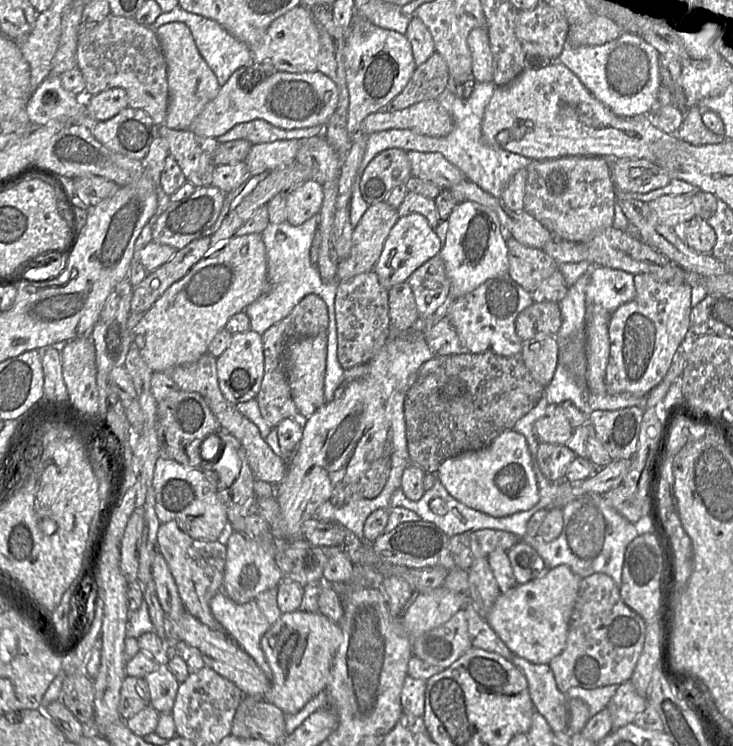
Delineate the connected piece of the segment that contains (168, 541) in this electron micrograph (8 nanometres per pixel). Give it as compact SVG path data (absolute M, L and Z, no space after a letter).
M176 522L162 523L157 533L157 551L165 558L176 582L185 609L210 629L227 633L210 609L211 599L223 588L227 547L219 541L190 537Z

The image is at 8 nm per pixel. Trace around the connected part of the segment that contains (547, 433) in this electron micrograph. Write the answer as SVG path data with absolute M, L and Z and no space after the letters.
M549 404L534 424L538 440L551 444L565 445L573 431L559 404Z

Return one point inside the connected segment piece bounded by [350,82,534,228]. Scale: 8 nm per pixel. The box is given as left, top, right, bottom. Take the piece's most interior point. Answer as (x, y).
(491, 168)

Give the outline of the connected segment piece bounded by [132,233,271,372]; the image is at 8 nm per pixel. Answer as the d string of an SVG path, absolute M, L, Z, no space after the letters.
M261 234L233 235L217 248L206 252L184 277L173 283L154 302L132 329L132 341L137 345L142 358L153 372L164 372L171 367L194 363L208 352L209 344L225 327L230 317L244 311L270 288L266 248Z

